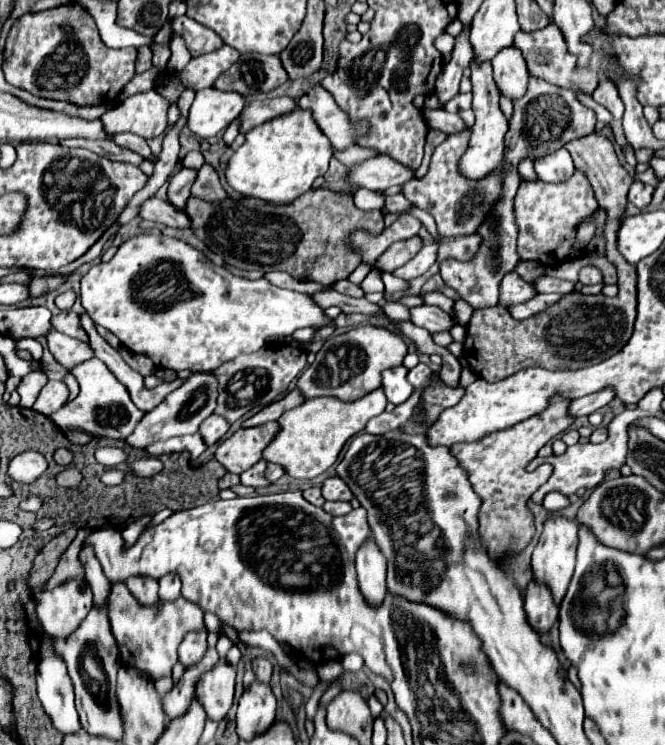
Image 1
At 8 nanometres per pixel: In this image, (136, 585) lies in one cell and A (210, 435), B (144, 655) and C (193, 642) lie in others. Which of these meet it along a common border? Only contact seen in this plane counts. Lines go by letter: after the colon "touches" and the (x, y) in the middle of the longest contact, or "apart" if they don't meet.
A: apart
B: touches (137, 598)
C: apart

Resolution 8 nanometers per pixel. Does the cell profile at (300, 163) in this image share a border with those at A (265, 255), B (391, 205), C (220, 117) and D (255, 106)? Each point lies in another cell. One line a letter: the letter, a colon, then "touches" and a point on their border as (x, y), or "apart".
A: touches (276, 203)
B: apart
C: apart
D: touches (270, 119)

